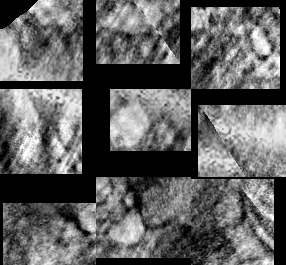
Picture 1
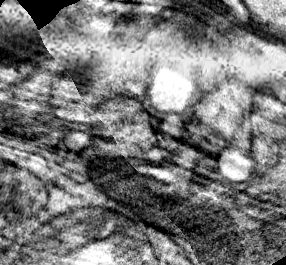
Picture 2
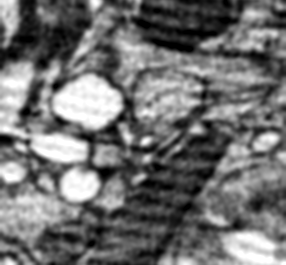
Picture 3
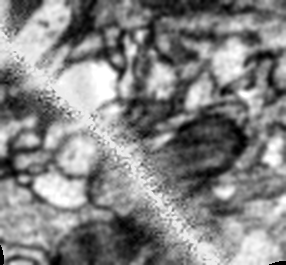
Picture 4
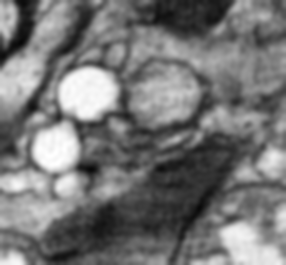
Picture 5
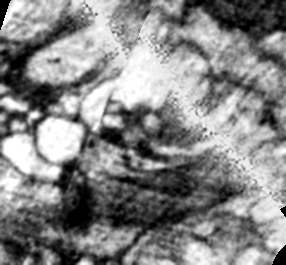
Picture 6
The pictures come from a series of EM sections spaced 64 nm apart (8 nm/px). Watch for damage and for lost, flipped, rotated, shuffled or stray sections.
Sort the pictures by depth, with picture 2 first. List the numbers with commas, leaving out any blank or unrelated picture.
2, 3, 5, 6, 4, 1

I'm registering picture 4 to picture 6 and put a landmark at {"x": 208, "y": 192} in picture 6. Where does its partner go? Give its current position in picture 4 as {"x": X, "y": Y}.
{"x": 203, "y": 160}

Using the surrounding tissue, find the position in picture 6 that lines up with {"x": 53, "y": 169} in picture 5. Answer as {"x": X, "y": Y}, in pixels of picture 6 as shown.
{"x": 46, "y": 153}

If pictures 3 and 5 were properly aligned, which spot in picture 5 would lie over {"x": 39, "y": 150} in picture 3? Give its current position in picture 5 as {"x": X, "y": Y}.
{"x": 38, "y": 158}

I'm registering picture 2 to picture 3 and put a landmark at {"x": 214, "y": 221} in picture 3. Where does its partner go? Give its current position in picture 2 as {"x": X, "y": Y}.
{"x": 109, "y": 229}

